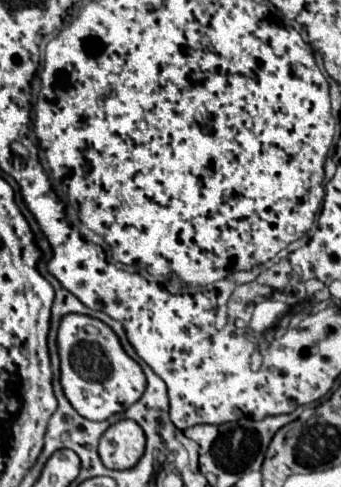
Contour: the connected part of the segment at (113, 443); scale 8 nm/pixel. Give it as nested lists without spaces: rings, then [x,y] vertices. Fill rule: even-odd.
[[[128,418],[114,422],[100,438],[98,454],[106,468],[128,470],[142,458],[146,438],[142,428]]]

